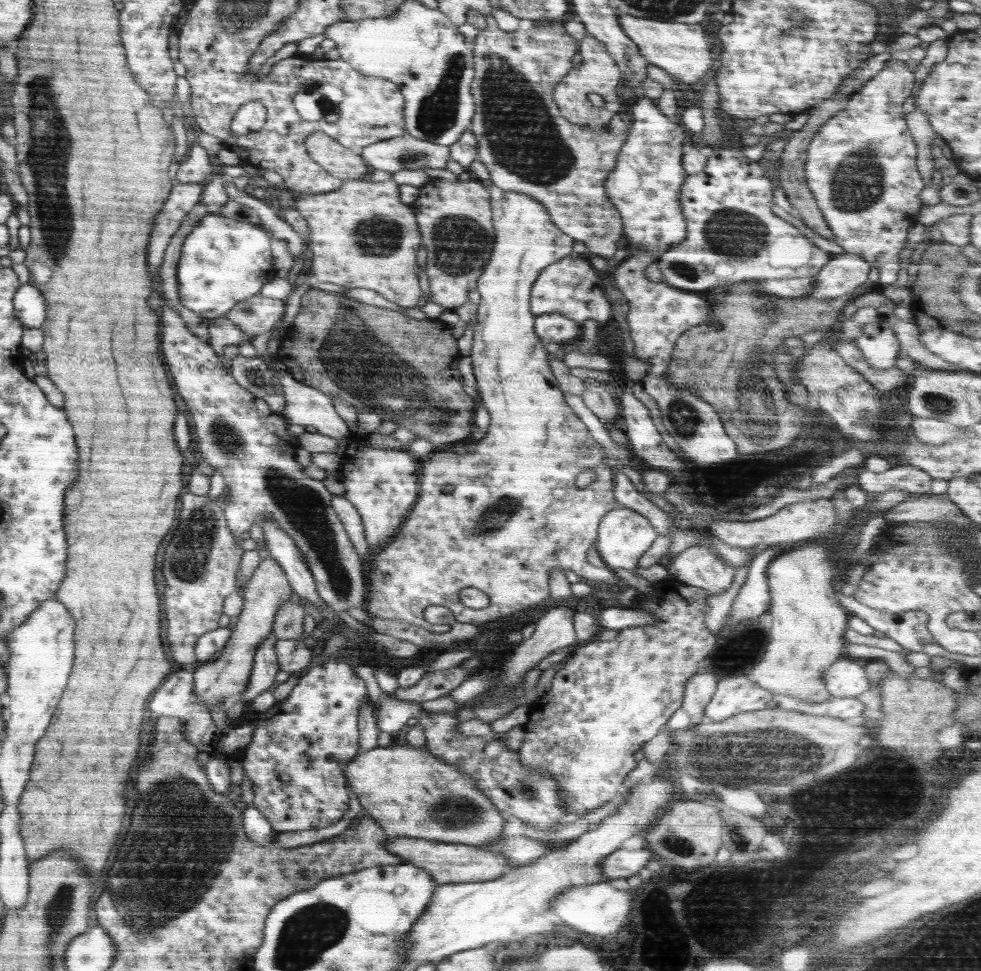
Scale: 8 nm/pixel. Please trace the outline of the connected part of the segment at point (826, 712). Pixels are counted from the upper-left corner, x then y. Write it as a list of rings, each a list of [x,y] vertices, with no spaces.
[[[776,696],[780,702],[780,708],[796,708],[796,710],[804,710],[806,714],[814,714],[814,716],[832,716],[832,718],[848,718],[848,716],[860,716],[864,712],[864,703],[860,702],[856,697],[830,698],[830,702],[824,704],[806,704],[806,702],[798,702],[794,698],[786,698],[786,696]]]

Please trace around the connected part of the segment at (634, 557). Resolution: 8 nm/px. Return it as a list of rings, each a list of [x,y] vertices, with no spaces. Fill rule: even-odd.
[[[617,504],[614,510],[610,510],[606,516],[601,518],[597,530],[597,540],[593,548],[599,552],[606,566],[611,569],[626,568],[626,570],[632,570],[636,574],[644,576],[646,580],[654,582],[664,576],[663,565],[656,564],[642,568],[638,567],[638,560],[652,547],[657,536],[654,526],[643,514]]]

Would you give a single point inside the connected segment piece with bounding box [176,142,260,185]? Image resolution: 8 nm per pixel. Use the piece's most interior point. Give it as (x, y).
(195, 169)

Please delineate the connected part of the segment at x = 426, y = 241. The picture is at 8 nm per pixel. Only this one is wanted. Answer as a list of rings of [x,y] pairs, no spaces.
[[[433,179],[420,187],[418,198],[412,209],[421,232],[421,242],[427,252],[425,274],[429,283],[429,302],[454,310],[469,302],[468,293],[477,288],[478,278],[482,275],[494,248],[495,226],[492,218],[492,206],[488,188],[480,181],[448,182],[445,179]]]

